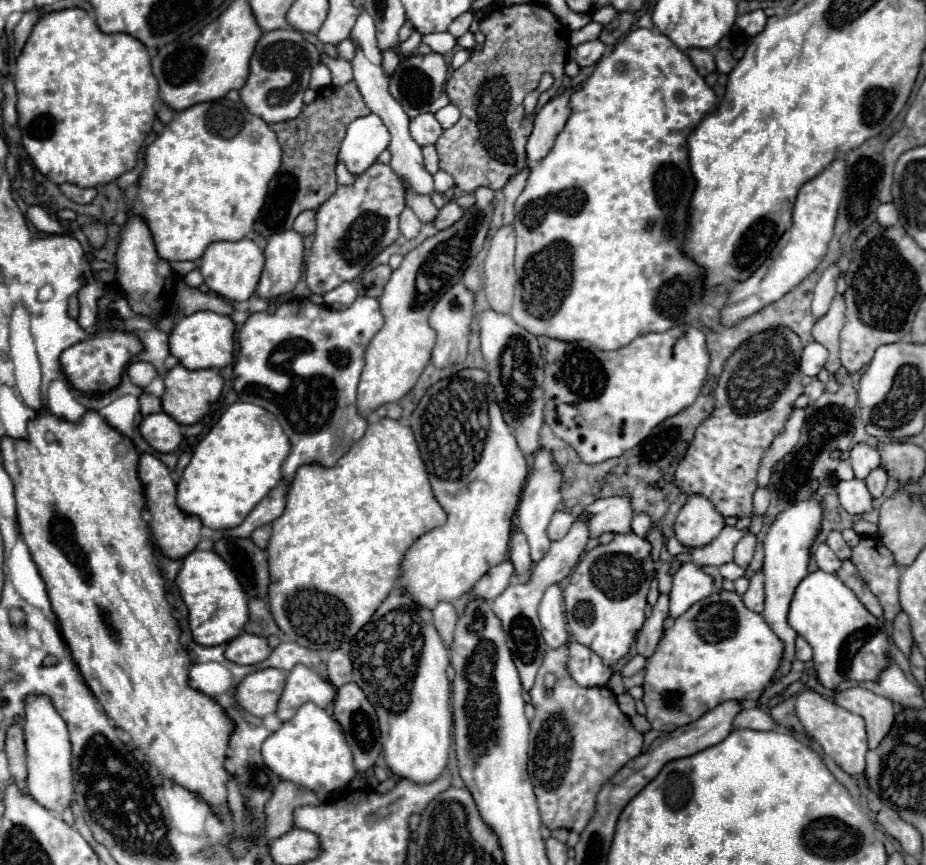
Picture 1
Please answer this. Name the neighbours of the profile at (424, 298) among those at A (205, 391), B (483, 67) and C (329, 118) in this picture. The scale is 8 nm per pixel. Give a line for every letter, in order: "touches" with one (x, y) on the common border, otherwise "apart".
A: apart
B: touches (485, 186)
C: apart

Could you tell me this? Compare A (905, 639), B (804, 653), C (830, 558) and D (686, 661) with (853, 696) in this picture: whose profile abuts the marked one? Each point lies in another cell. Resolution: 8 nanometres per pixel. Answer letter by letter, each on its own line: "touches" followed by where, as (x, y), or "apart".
A: apart
B: apart
C: apart
D: apart

